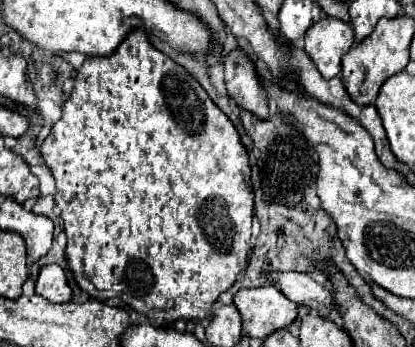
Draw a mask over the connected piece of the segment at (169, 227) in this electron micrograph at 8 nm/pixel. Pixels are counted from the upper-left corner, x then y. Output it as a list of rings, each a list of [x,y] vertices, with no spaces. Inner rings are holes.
[[[135,28],[131,30],[125,40],[117,46],[117,50],[111,54],[111,56],[89,56],[83,66],[77,70],[77,76],[75,76],[75,86],[73,86],[73,92],[69,96],[69,100],[65,100],[63,104],[63,116],[53,124],[51,128],[51,134],[45,138],[45,142],[41,144],[41,154],[45,156],[45,164],[47,168],[51,170],[51,174],[55,176],[57,180],[57,194],[55,194],[55,202],[61,210],[61,218],[63,218],[63,228],[65,228],[65,234],[67,234],[67,262],[69,262],[69,268],[73,270],[73,276],[77,280],[77,284],[81,286],[83,292],[87,292],[89,296],[97,298],[97,300],[109,300],[109,298],[121,298],[125,304],[129,304],[131,308],[135,308],[137,312],[145,312],[155,326],[165,326],[165,324],[173,324],[175,320],[193,320],[193,322],[199,322],[203,320],[205,316],[209,316],[211,312],[211,306],[213,302],[219,298],[221,292],[229,290],[233,286],[233,282],[237,280],[237,276],[245,270],[247,266],[247,256],[251,252],[251,218],[253,218],[253,188],[251,188],[251,168],[249,168],[249,154],[247,154],[247,148],[243,146],[241,142],[241,136],[237,132],[237,128],[233,126],[233,122],[217,108],[217,104],[209,98],[209,94],[203,90],[203,86],[183,68],[179,66],[177,62],[173,62],[169,56],[165,56],[163,52],[159,52],[147,38],[147,32],[143,28]]]

